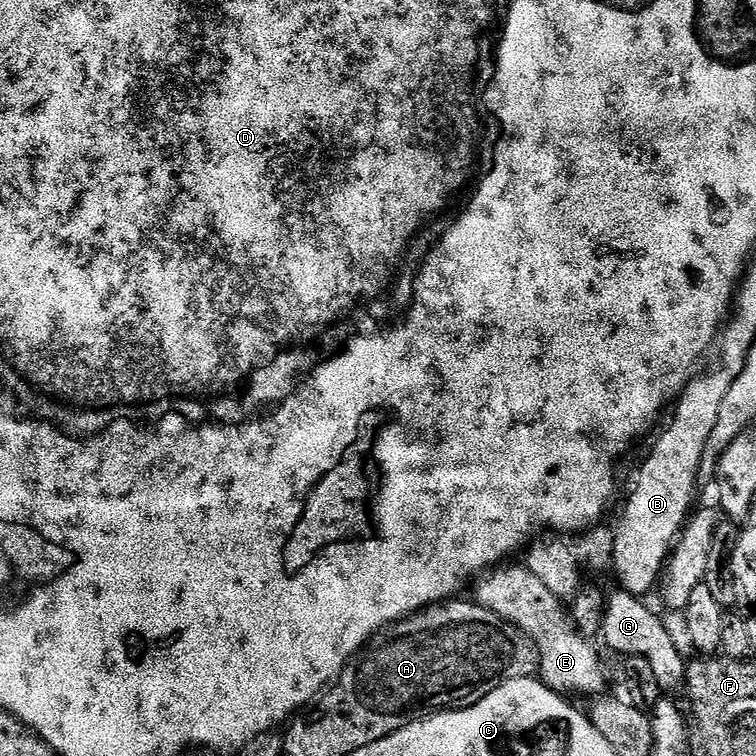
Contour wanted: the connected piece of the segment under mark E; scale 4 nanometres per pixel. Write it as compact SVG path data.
M508 562L505 563L503 566L497 566L481 575L479 579L475 581L474 589L476 588L476 596L474 595L475 603L480 604L486 610L494 610L497 616L500 617L502 620L507 620L508 623L514 625L516 628L521 628L526 635L528 635L533 644L536 646L537 652L540 654L540 666L538 669L538 676L539 679L543 680L545 684L548 685L549 688L553 688L554 691L561 693L561 694L569 694L568 692L577 692L580 696L588 696L587 698L596 698L601 695L600 692L604 688L604 668L600 665L600 656L598 653L592 649L593 641L591 639L585 638L580 635L577 627L575 624L572 623L569 613L567 611L564 612L562 609L562 601L558 599L557 596L554 594L550 594L550 589L543 584L537 577L529 570L523 563L520 564L512 564L516 562Z

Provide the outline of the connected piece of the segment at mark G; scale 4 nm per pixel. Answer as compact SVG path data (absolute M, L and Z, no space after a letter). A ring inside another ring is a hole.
M623 590L608 592L604 605L604 621L600 627L602 640L608 643L612 652L621 652L621 657L641 656L650 662L657 679L657 685L665 693L676 692L686 684L686 656L674 646L673 639L666 634L666 628L659 615L652 613L638 596L631 596Z

